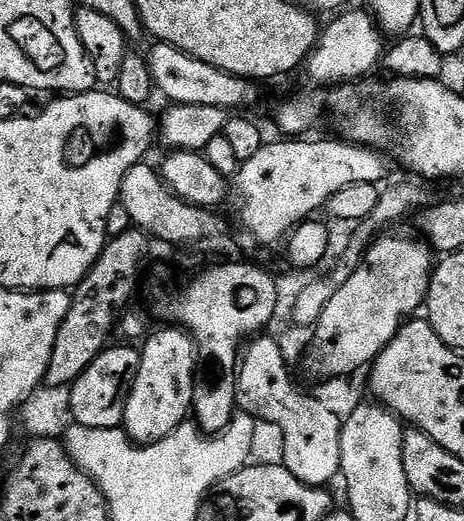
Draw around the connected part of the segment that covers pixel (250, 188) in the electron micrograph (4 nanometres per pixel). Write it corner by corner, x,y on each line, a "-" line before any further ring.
278,138
264,143
253,158
242,161
233,180
233,188
239,191
239,224
255,240
263,244
271,244
288,235
296,226
316,215
315,211
326,209
329,198
337,194
337,190
345,190
345,186
357,186
357,182
382,185
387,176
388,157
376,152
374,148
362,148
346,139
311,140
315,138

